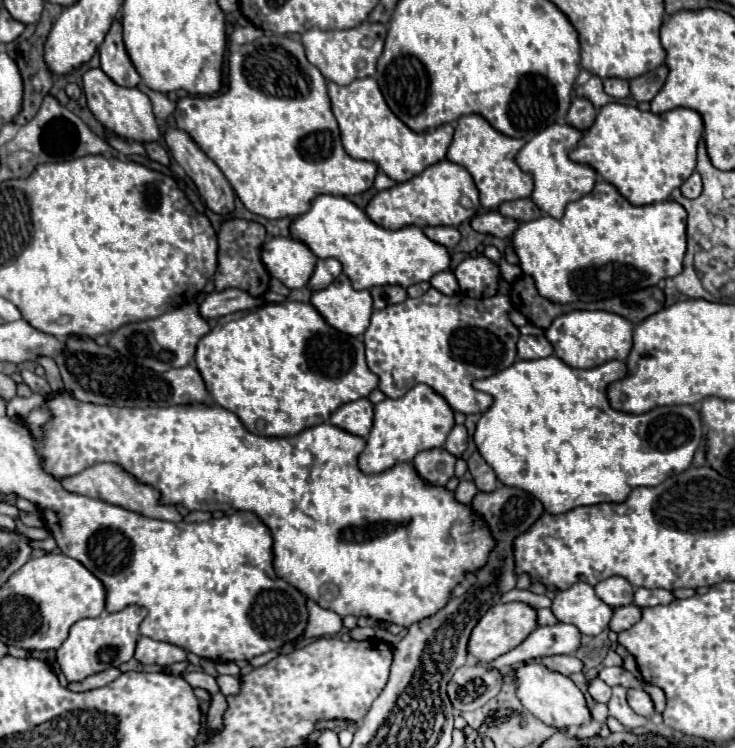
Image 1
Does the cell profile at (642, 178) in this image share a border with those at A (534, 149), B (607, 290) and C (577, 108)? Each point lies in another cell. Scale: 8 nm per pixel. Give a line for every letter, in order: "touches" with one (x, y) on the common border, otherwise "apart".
A: touches (578, 161)
B: touches (627, 199)
C: touches (592, 122)

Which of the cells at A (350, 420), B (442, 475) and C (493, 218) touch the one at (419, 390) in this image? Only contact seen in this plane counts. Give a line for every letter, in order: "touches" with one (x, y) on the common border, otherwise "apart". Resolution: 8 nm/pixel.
A: touches (372, 422)
B: touches (425, 450)
C: apart

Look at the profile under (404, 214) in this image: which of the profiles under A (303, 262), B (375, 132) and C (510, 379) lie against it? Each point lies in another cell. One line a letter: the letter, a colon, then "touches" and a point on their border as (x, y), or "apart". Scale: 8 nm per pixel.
A: apart
B: touches (422, 171)
C: apart

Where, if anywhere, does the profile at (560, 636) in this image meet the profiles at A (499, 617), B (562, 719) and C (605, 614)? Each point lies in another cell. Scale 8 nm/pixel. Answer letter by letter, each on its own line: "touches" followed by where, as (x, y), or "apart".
A: touches (514, 647)
B: touches (525, 661)
C: touches (573, 625)

